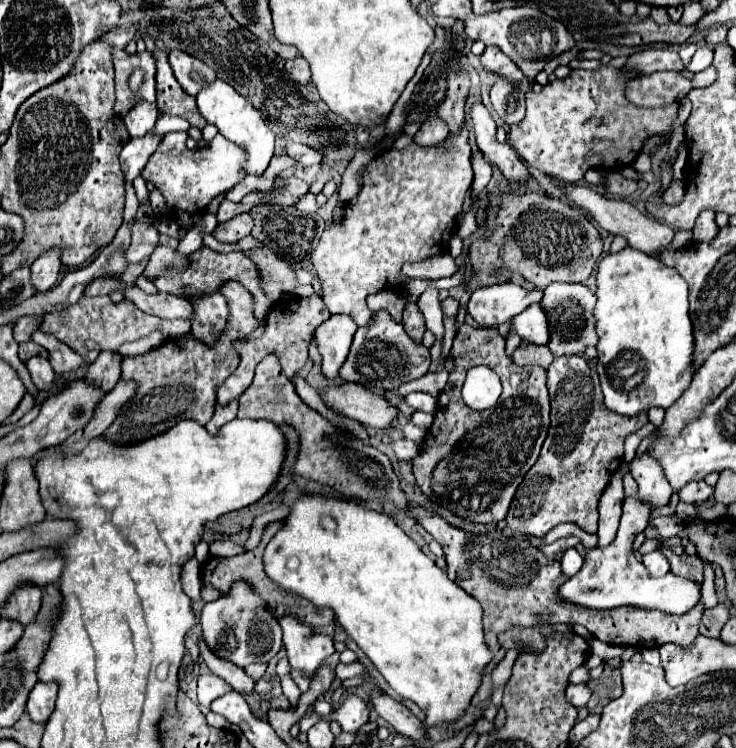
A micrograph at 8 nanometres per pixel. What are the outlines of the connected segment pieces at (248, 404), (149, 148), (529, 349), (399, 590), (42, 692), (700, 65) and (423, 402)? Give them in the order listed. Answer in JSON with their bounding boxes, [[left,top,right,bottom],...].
[[238,355,410,509],[120,133,162,183],[512,341,554,369],[264,493,490,727],[26,683,58,723],[686,45,714,73],[404,393,438,413]]

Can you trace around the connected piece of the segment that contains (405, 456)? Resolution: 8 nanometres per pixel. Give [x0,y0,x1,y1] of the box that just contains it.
[394,437,422,463]

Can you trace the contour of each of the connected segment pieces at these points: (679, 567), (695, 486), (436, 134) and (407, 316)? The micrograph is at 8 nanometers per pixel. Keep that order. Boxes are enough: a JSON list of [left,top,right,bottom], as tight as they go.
[[664,551,708,585],[678,481,714,503],[414,117,448,147],[402,301,426,341]]

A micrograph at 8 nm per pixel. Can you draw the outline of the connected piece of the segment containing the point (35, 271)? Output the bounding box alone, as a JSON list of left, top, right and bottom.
[30,247,62,293]

